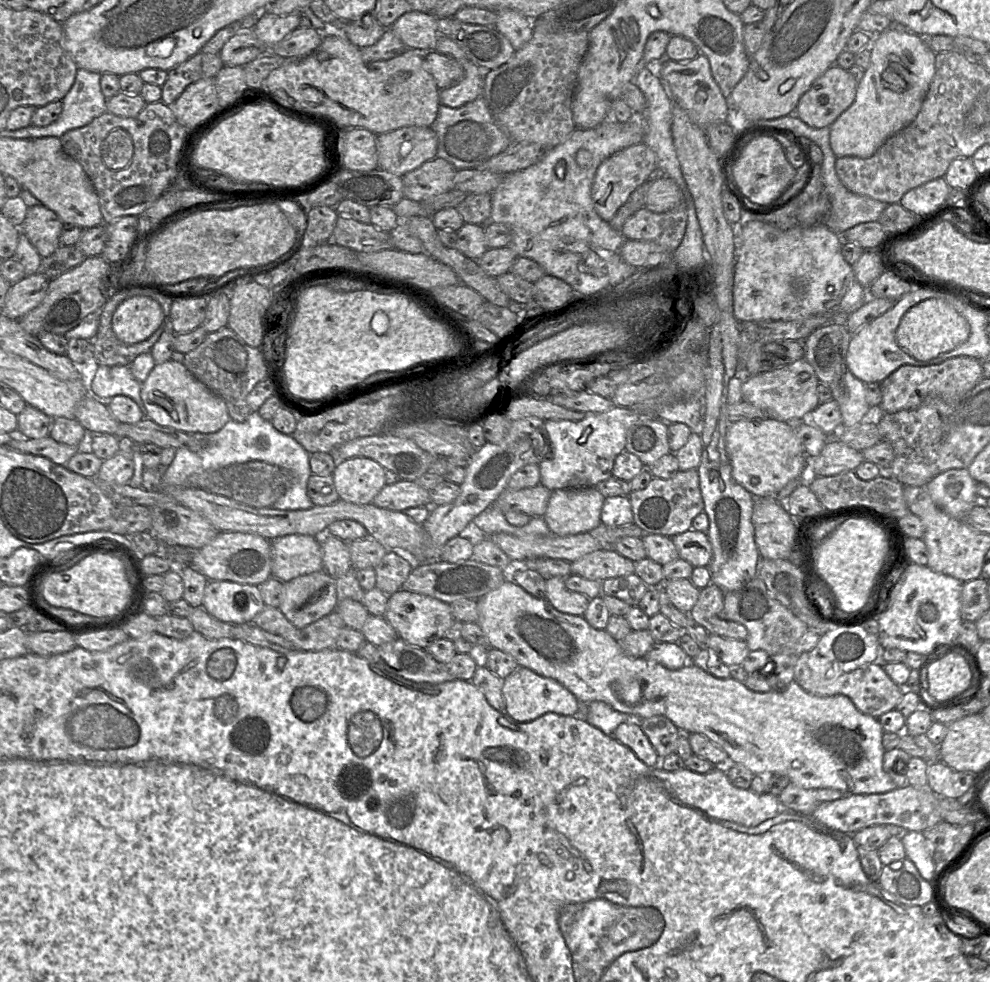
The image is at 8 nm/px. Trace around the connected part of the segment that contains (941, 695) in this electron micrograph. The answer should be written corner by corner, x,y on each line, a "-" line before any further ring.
951,651
928,665
928,692
937,700
953,697
968,687
970,677
966,660
958,652

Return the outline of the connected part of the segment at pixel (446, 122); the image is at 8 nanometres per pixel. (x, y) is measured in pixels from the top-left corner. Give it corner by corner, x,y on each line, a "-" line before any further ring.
482,96
459,108
440,105
431,128
438,139
437,157
447,160
457,170
480,167
512,144
508,135
494,121

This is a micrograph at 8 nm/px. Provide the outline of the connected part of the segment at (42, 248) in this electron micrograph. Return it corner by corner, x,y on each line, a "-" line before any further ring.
44,205
27,208
26,217
18,227
42,258
48,257
60,246
59,238
64,223
60,217

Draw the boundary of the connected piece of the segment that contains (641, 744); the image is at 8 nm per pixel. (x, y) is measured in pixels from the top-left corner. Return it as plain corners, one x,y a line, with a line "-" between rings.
636,720
620,724
614,731
613,737
630,748
635,755
648,766
657,766
661,758
650,743
647,735

